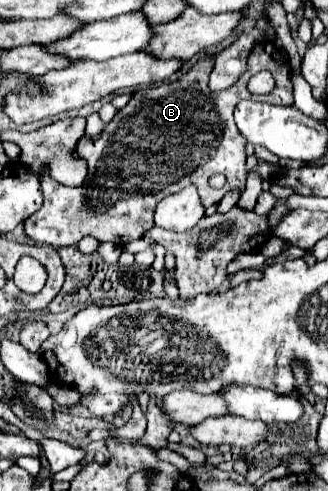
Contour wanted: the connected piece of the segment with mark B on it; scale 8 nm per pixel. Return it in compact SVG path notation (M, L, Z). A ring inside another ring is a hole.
M257 43L249 55L247 61L247 71L239 77L239 81L223 91L211 91L207 87L207 79L211 73L211 59L201 59L193 65L193 69L185 75L181 75L177 81L159 85L159 87L147 87L135 91L133 99L117 111L117 115L107 123L107 127L97 135L97 137L81 137L77 143L77 155L87 159L89 163L89 173L87 181L81 187L65 187L51 177L41 177L41 187L43 187L43 207L33 213L25 221L25 233L45 245L73 245L77 243L83 235L93 235L101 243L109 241L115 245L125 245L133 239L141 239L151 227L153 227L153 211L157 203L171 195L177 193L189 185L195 185L201 201L205 207L217 203L229 189L245 189L245 137L239 133L235 121L233 121L233 109L239 101L243 99L257 99L265 101L271 105L291 105L293 103L293 83L291 83L291 67L289 61L283 53L273 43ZM267 69L273 73L277 87L273 93L265 97L253 97L247 93L245 85L251 75L257 71ZM215 173L223 173L227 177L227 183L221 189L213 189L209 185L209 179Z

